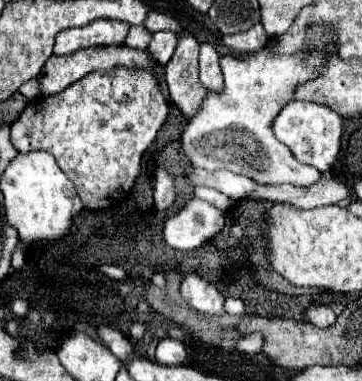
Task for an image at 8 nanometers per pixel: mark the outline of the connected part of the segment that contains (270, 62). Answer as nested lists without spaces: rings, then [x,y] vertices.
[[[330,42],[324,50],[306,46],[290,56],[272,56],[270,50],[276,50],[276,46],[268,44],[262,50],[246,56],[246,60],[230,54],[220,58],[224,90],[220,94],[208,92],[200,112],[184,128],[182,150],[192,166],[204,170],[228,168],[234,174],[248,176],[258,184],[292,184],[308,188],[320,182],[322,174],[314,166],[298,162],[290,148],[276,140],[270,124],[274,114],[278,114],[284,104],[292,102],[294,88],[300,82],[312,80],[322,70],[322,58],[334,54],[334,44]]]

